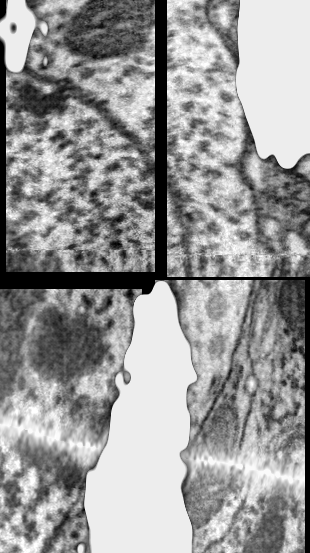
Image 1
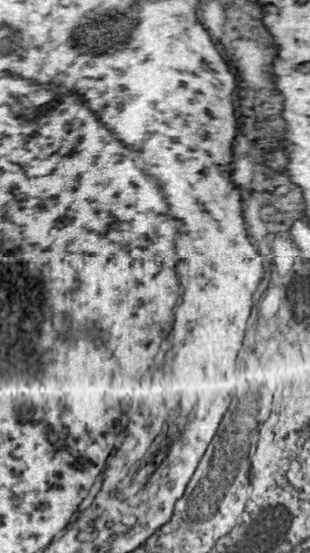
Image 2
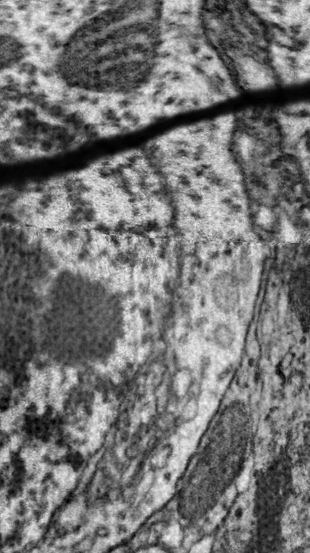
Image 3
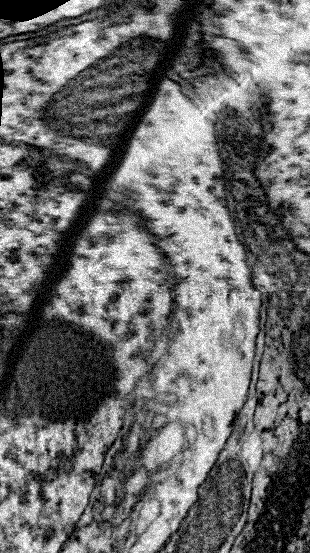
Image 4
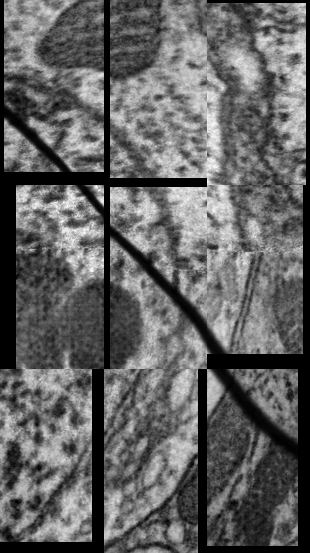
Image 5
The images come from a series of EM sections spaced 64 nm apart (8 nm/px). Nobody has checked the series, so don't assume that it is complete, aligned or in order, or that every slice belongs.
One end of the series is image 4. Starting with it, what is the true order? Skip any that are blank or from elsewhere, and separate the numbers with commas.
4, 5, 3, 1, 2

